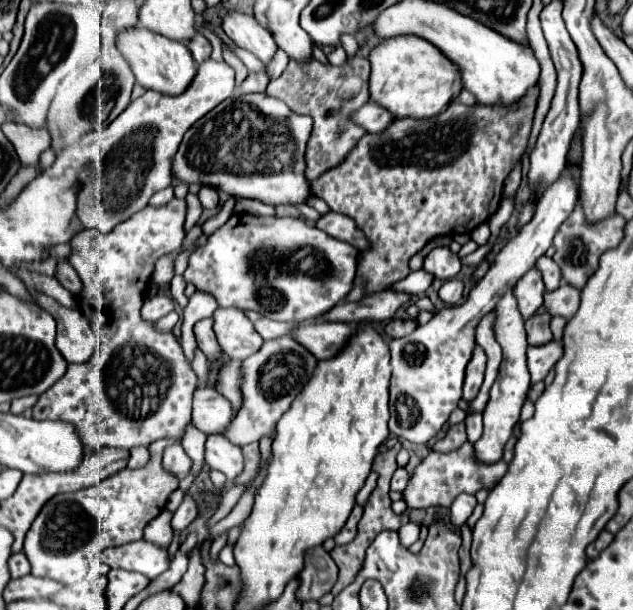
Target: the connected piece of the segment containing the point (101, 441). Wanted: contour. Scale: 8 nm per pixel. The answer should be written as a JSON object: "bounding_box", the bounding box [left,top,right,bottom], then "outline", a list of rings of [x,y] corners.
{"bounding_box":[33,198,197,450],"outline":[[[173,198],[169,204],[153,208],[145,206],[137,214],[133,214],[127,222],[117,224],[109,234],[101,234],[97,230],[83,230],[71,238],[71,262],[81,278],[81,292],[77,296],[79,309],[84,313],[93,330],[99,336],[99,348],[93,358],[85,364],[69,364],[67,372],[43,392],[33,406],[35,420],[61,420],[69,422],[77,432],[85,448],[101,450],[101,448],[125,448],[131,450],[135,446],[149,446],[159,438],[183,438],[187,424],[191,422],[191,398],[197,388],[197,376],[183,354],[179,338],[171,332],[155,330],[153,322],[141,318],[141,306],[145,302],[145,286],[149,284],[155,262],[181,246],[185,232],[185,200]]]}

